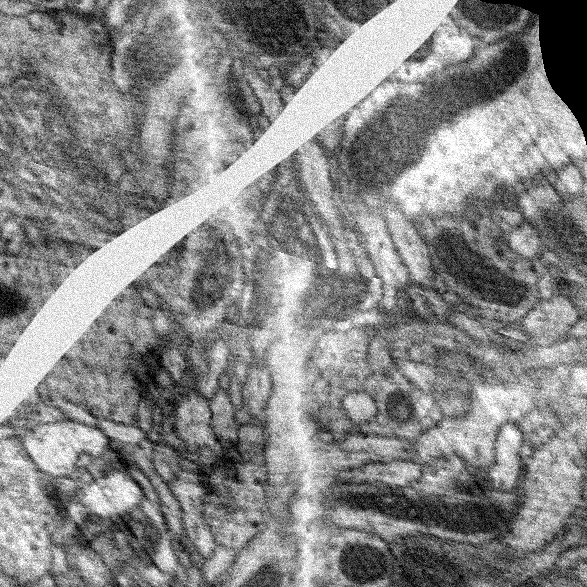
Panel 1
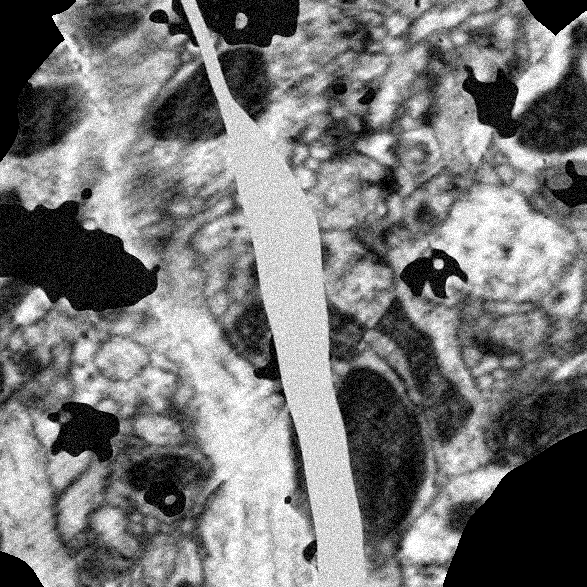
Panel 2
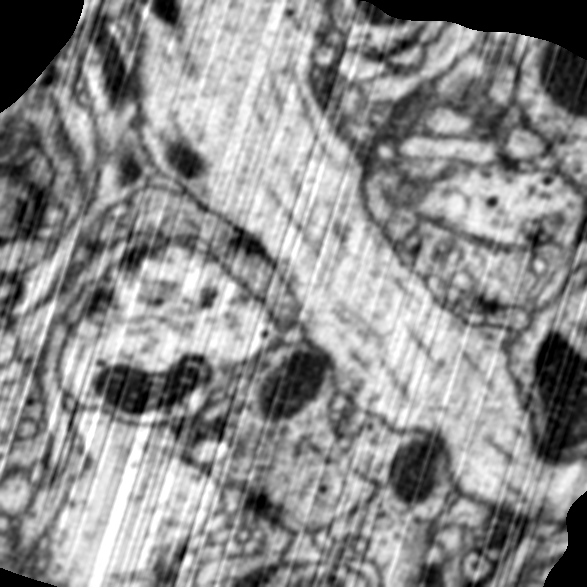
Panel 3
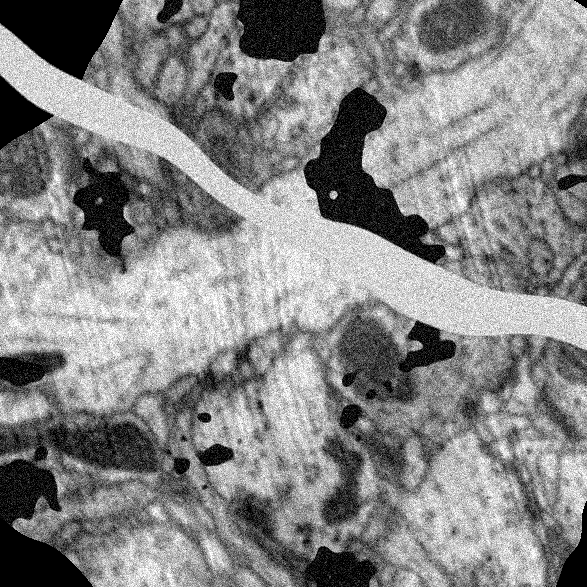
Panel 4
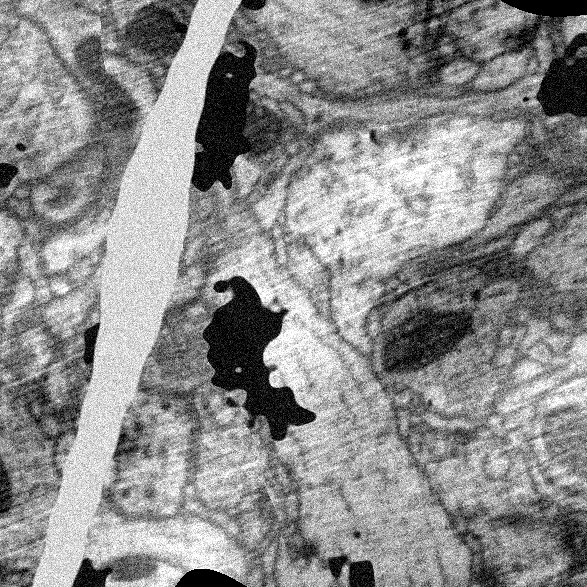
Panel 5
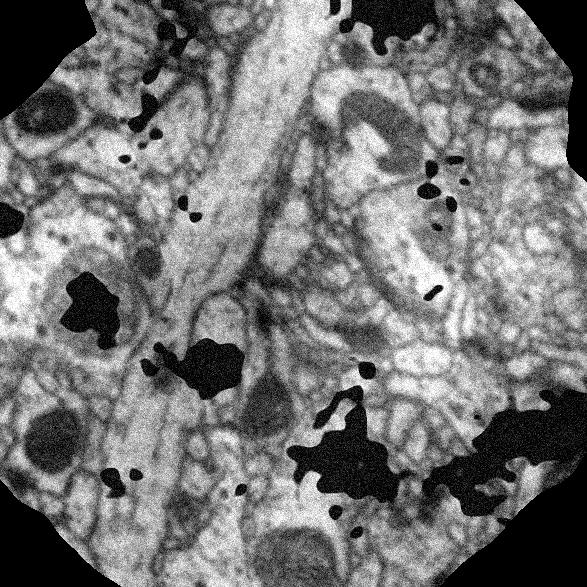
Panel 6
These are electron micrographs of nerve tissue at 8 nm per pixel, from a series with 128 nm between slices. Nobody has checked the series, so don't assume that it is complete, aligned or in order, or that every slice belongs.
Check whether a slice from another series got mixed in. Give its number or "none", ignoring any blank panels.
6

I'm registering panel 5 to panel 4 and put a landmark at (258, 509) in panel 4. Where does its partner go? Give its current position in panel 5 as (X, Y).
(397, 141)

